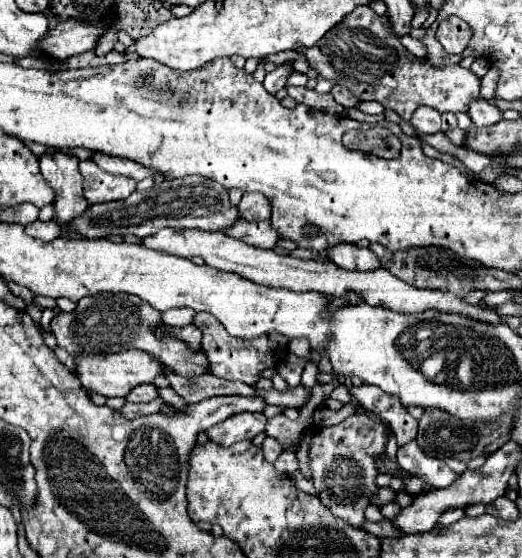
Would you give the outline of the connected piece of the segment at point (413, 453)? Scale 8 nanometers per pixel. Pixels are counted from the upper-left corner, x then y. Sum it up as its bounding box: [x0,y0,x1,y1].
[398,440,458,488]

